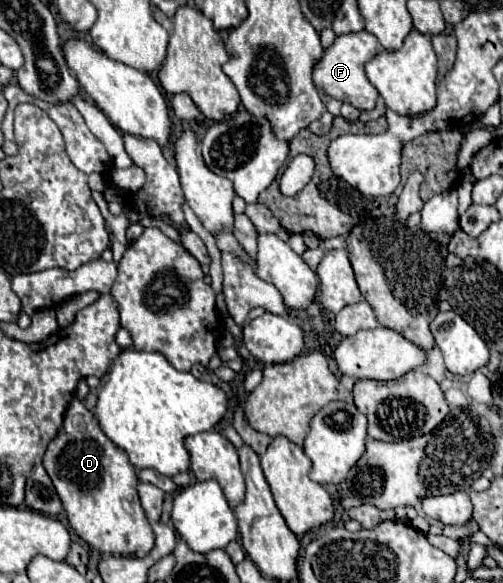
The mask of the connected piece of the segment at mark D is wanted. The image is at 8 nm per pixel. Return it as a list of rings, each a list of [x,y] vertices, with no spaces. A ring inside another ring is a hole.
[[[77,397],[69,403],[63,425],[43,455],[43,467],[63,501],[71,527],[95,551],[135,557],[151,551],[155,537],[139,503],[135,469],[129,465],[127,453],[113,445],[93,413]]]

